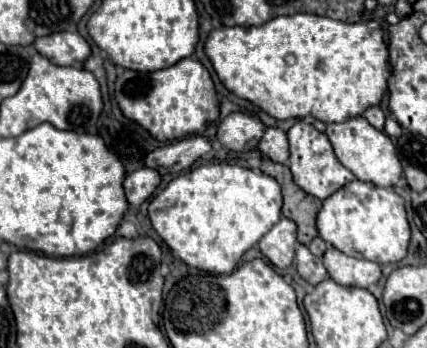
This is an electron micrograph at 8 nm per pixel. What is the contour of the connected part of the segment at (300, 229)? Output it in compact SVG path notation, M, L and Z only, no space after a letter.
M263 158L261 172L275 178L283 190L283 216L297 224L297 238L301 244L309 244L317 236L315 216L321 208L321 200L305 194L291 178L291 170L285 164L275 164Z

